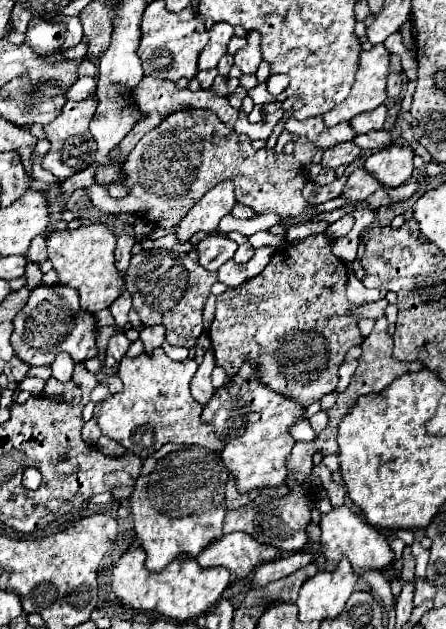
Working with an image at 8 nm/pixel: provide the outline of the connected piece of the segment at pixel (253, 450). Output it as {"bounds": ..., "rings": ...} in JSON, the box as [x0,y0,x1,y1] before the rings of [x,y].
{"bounds":[201,364,305,494],"rings":[[[243,364],[237,380],[229,380],[227,386],[213,396],[213,400],[203,408],[201,418],[203,422],[213,424],[215,436],[225,444],[219,456],[229,474],[235,478],[241,494],[247,494],[255,488],[275,488],[285,482],[285,458],[295,444],[287,428],[297,418],[305,418],[305,410],[299,406],[299,402],[261,384],[251,364]]]}

